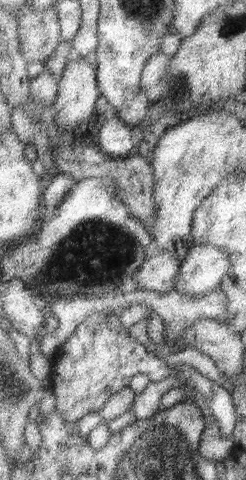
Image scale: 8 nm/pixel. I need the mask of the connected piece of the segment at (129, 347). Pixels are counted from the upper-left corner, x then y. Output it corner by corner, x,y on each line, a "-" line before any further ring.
122,310
105,313
95,312
86,319
75,333
60,347
56,357
52,360
52,369
49,372
53,389
57,397
59,413
65,421
74,426
88,414
101,411
109,399
131,385
131,379
142,373
151,382
163,381
172,373
178,373
179,381
194,391
199,391
203,399
210,403
213,397
212,381
200,374
192,367
177,369
166,365
164,358
129,335
128,328
121,326
121,330
113,330
107,324
107,316
115,315
120,318

